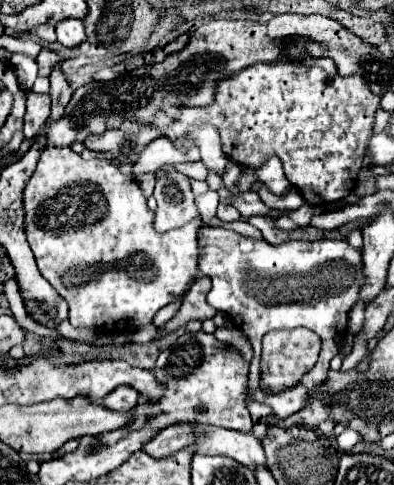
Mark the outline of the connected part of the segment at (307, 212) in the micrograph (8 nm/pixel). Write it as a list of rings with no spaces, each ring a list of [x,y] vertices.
[[[303,203],[299,209],[295,211],[289,211],[287,217],[291,217],[295,223],[299,223],[301,227],[309,227],[309,219],[313,217],[313,209],[309,203]]]

